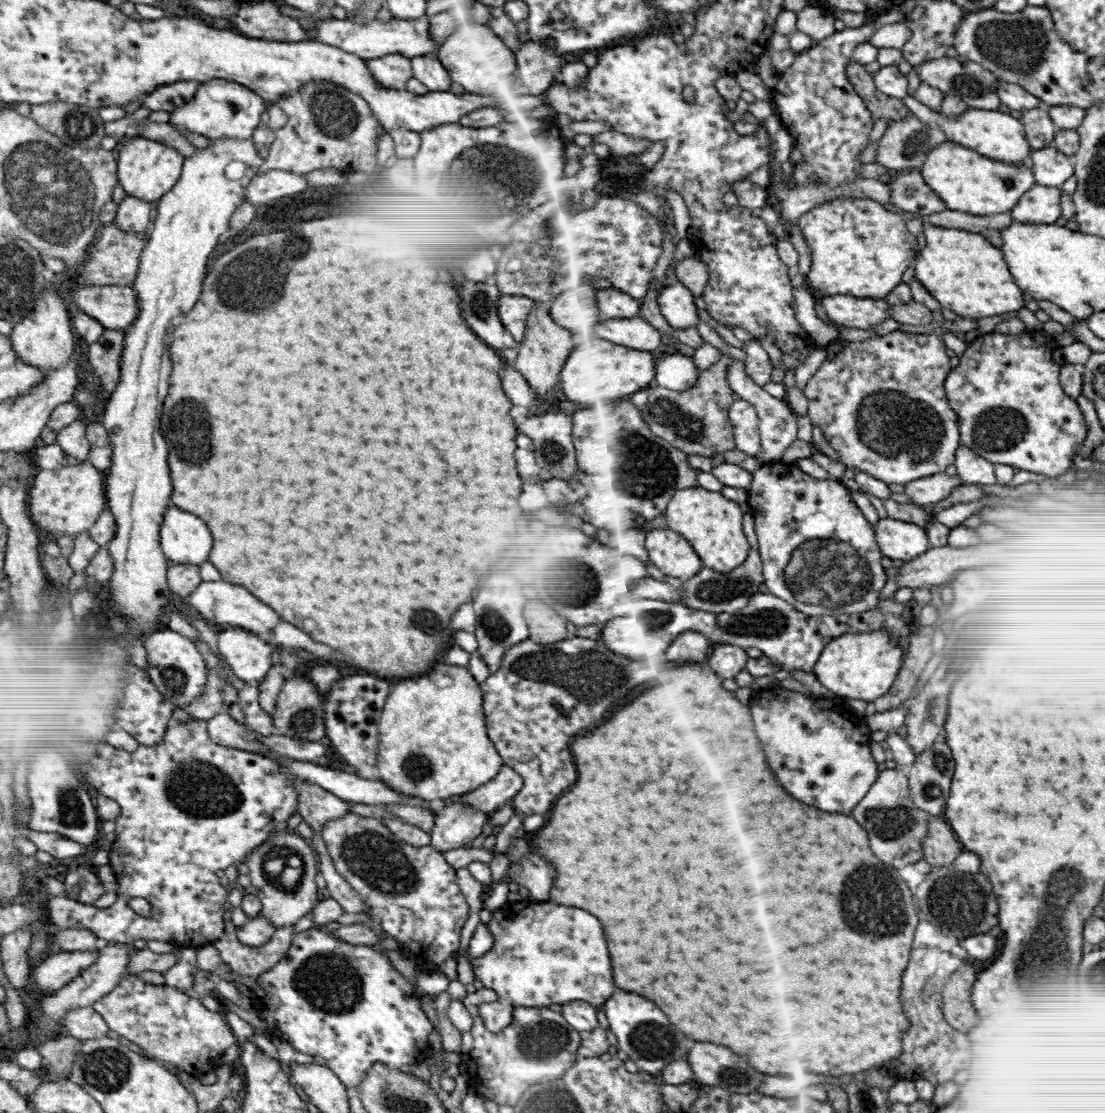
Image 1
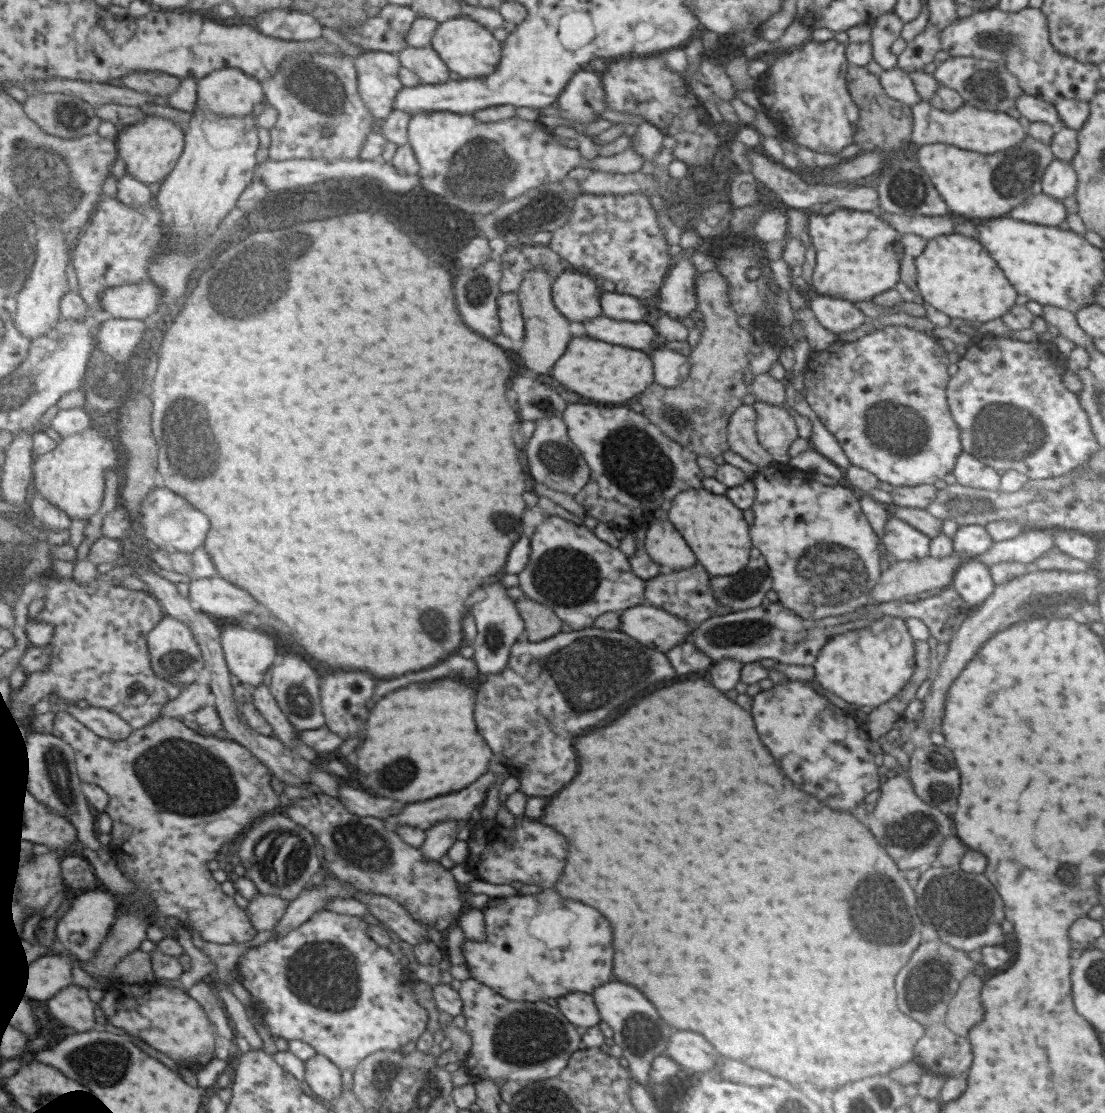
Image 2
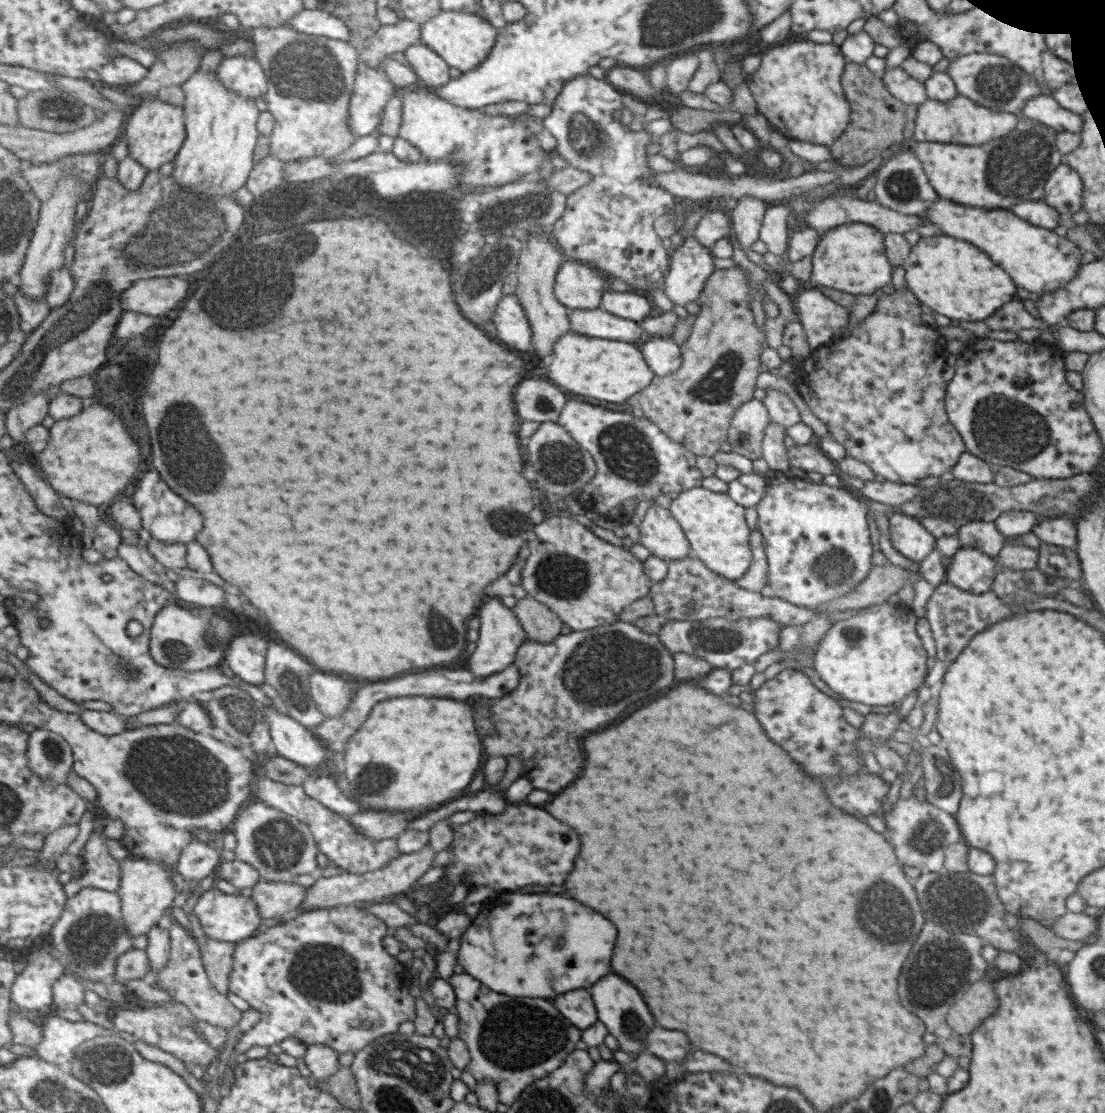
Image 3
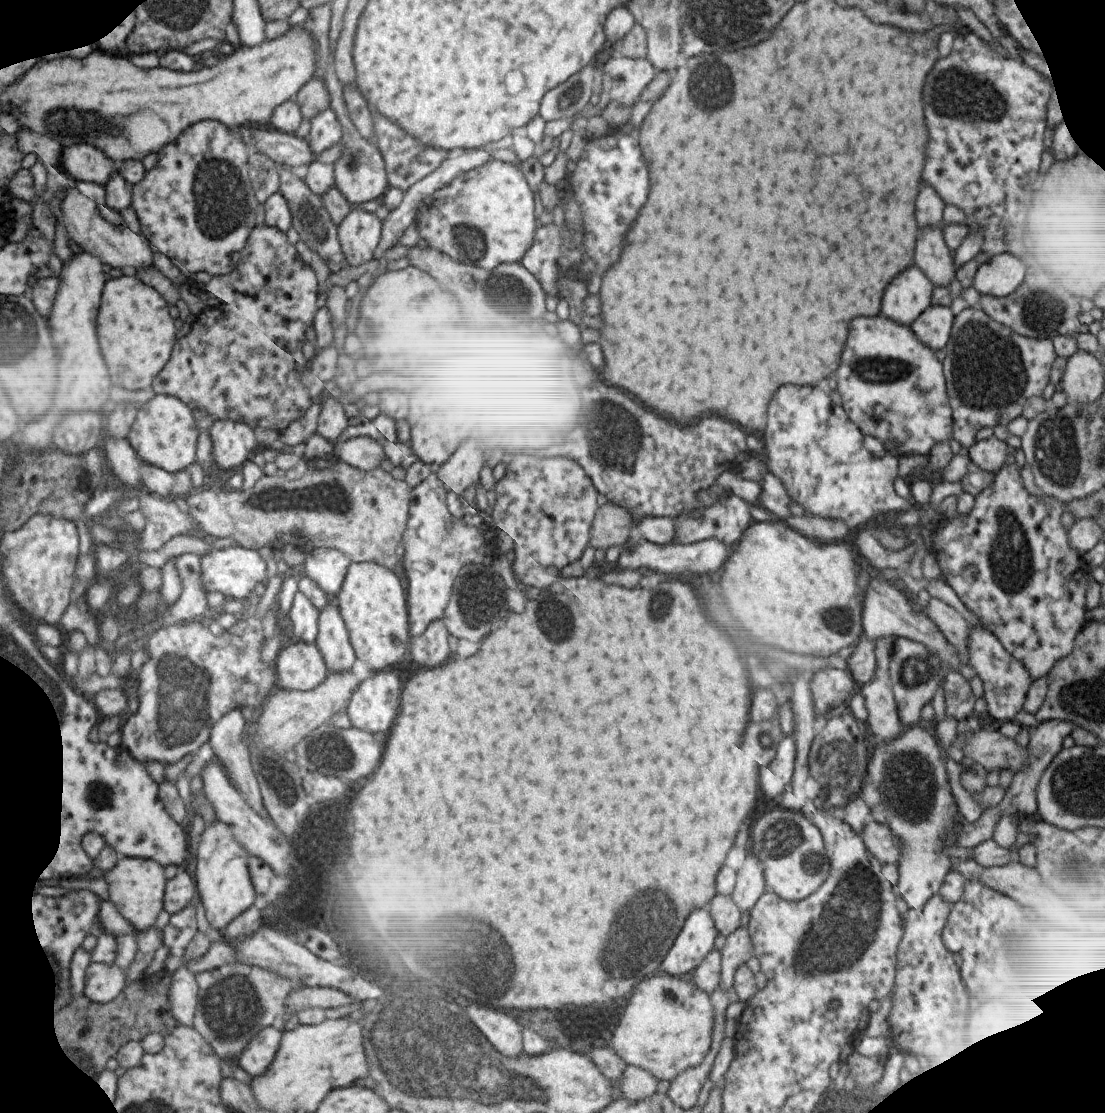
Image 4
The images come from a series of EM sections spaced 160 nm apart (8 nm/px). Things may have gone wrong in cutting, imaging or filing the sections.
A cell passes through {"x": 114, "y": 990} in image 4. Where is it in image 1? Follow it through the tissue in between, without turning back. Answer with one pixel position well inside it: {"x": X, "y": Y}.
{"x": 406, "y": 0}

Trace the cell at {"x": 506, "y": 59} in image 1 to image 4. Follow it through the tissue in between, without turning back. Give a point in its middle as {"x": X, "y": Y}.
{"x": 136, "y": 885}

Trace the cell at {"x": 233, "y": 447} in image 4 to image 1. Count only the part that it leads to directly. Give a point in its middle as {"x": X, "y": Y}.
{"x": 862, "y": 314}

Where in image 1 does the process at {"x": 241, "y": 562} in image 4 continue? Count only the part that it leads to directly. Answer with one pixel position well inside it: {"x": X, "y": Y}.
{"x": 675, "y": 304}

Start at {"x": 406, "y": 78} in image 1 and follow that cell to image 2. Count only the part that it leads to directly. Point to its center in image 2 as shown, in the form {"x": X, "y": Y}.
{"x": 380, "y": 78}

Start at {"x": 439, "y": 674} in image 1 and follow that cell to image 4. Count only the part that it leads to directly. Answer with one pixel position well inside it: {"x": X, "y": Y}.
{"x": 786, "y": 590}

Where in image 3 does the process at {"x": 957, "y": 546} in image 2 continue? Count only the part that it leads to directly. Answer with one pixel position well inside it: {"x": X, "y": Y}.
{"x": 983, "y": 536}

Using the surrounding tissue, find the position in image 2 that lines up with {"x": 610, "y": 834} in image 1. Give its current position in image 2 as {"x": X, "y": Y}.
{"x": 608, "y": 829}

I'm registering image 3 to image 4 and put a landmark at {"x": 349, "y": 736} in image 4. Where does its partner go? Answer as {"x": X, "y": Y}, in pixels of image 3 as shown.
{"x": 497, "y": 289}

